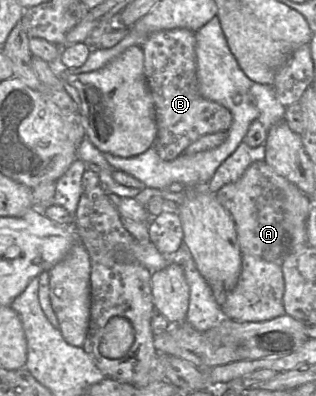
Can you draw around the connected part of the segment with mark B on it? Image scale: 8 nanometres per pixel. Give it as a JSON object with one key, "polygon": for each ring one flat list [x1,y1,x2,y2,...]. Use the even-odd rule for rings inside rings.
{"polygon":[[186,28,156,31,141,48,144,53,144,75,155,108,157,138,154,146,161,159,173,160,200,137,230,129,230,110,204,98,199,91,195,32]]}

